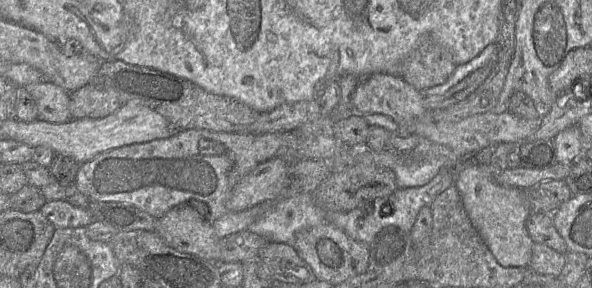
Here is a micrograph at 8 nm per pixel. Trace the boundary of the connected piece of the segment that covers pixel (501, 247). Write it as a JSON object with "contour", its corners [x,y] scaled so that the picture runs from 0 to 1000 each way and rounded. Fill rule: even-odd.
{"contour":[[[804,573],[782,587],[769,622],[784,726],[809,819],[850,927],[887,927],[897,899],[902,840],[889,795],[895,708],[885,656],[853,649],[834,625],[834,608],[853,583],[841,573]]]}

